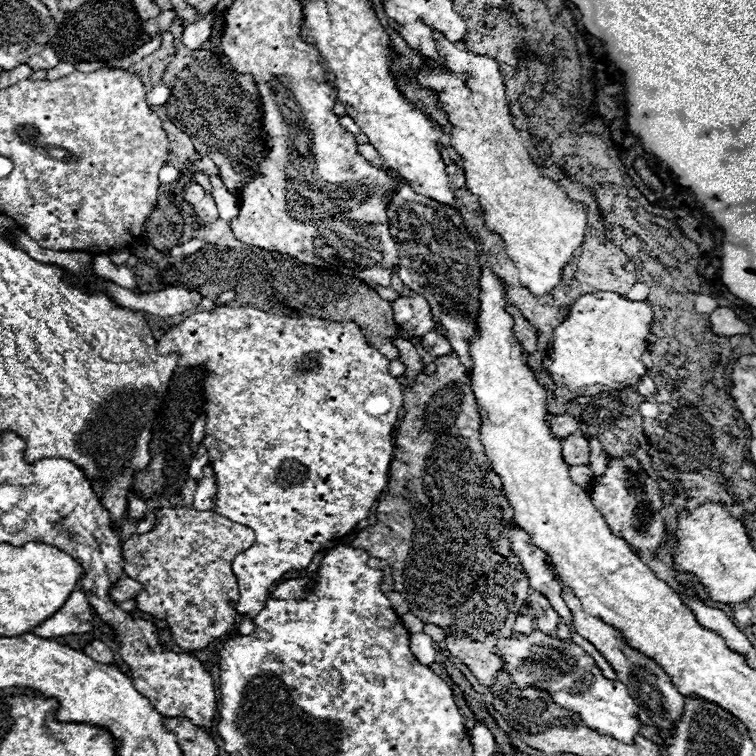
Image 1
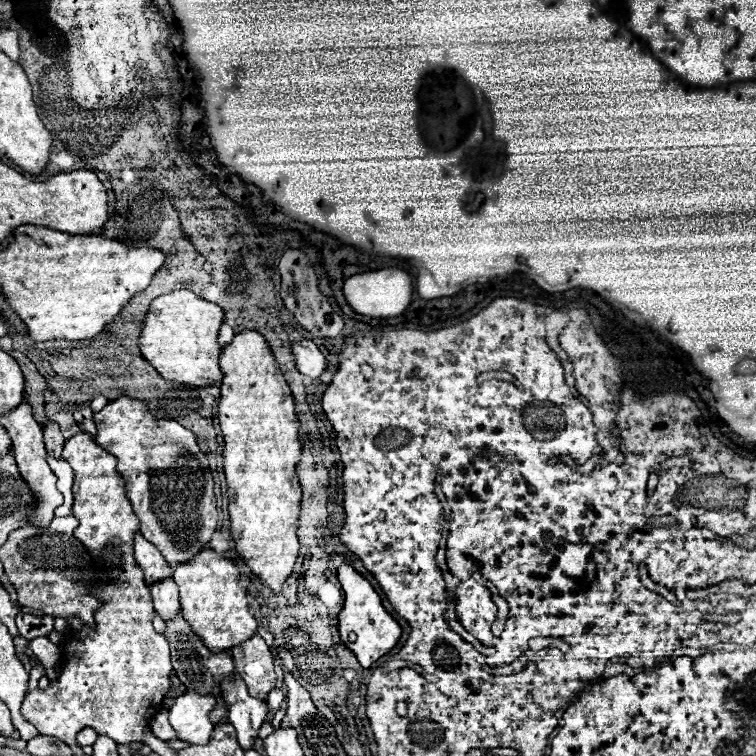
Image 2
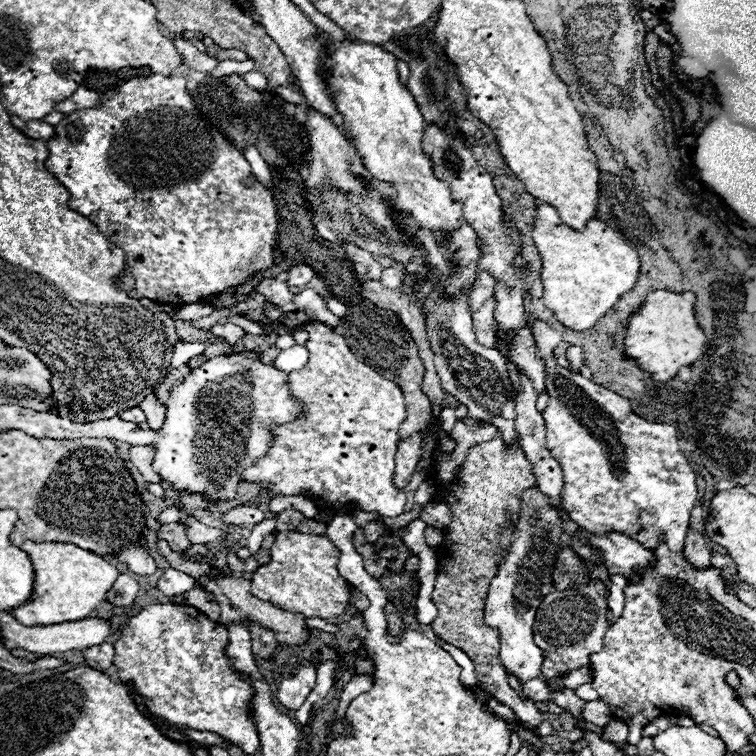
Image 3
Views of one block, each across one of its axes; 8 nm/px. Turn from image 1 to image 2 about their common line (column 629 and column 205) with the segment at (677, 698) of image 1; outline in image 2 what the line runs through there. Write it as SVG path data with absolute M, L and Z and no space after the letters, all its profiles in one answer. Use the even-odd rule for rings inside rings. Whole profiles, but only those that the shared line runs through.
M178 612L172 620L166 622L166 630L164 636L170 644L170 654L172 654L172 666L176 676L180 678L180 682L186 686L186 690L194 690L194 692L216 692L218 694L218 704L212 712L212 722L220 724L226 722L226 704L222 700L222 692L220 692L220 680L224 676L232 676L234 672L234 664L232 664L232 656L228 652L210 652L204 642L194 634L192 626L182 618L182 612Z

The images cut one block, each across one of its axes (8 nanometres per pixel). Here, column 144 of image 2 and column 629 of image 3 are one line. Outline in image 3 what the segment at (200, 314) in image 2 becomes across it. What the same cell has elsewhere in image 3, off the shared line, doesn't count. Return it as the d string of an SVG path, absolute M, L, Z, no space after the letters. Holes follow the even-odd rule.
M648 292L642 306L628 320L624 332L624 354L636 360L638 368L648 372L658 382L674 378L678 374L678 368L690 366L702 354L706 336L696 322L694 302L696 296L692 292Z

